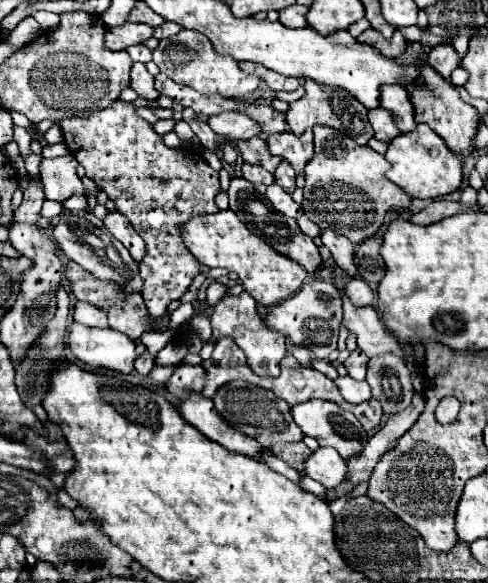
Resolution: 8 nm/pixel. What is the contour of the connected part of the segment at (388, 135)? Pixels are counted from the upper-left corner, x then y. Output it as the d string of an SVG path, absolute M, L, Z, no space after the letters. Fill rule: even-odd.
M377 107L377 109L371 109L369 111L369 121L375 129L375 139L379 141L393 141L397 135L401 135L401 131L397 129L395 121L393 121L393 113L391 111L385 111L383 107Z

